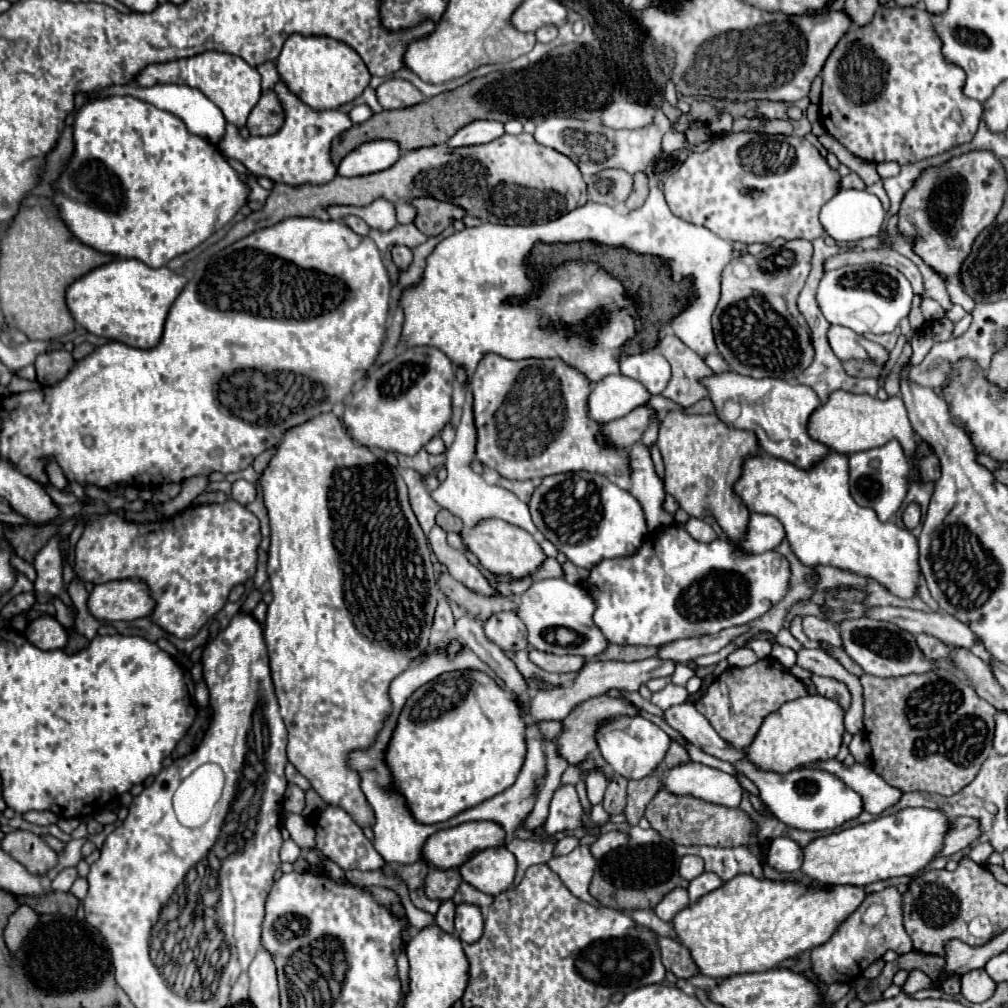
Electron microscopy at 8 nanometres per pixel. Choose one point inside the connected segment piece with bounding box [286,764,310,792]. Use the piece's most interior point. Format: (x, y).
(292, 774)

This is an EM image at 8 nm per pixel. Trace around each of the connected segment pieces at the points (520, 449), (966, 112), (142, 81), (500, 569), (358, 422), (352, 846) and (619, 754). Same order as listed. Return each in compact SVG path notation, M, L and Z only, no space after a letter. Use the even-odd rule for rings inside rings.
M484 354L470 386L478 428L476 458L500 476L526 480L580 470L606 476L630 476L628 452L598 440L602 424L588 416L590 380L564 360L508 360L498 354ZM516 388L518 394L514 392Z
M880 8L872 22L866 24L866 26L860 26L860 28L850 28L842 38L840 42L836 44L836 48L832 50L832 54L828 56L826 64L824 64L824 70L822 70L822 78L824 78L824 86L822 86L822 102L820 102L820 120L826 128L826 132L830 136L834 136L840 144L844 144L850 152L854 152L856 156L868 160L868 162L898 162L898 164L908 164L908 162L918 162L918 160L924 160L924 158L930 158L930 156L936 156L936 154L942 154L958 144L964 144L964 142L970 142L972 136L976 134L976 128L980 124L980 118L982 118L982 104L978 100L972 100L968 98L962 88L964 88L964 80L966 80L966 74L960 66L948 62L942 54L942 40L938 36L938 32L934 30L934 24L932 24L932 14L928 10L920 10L920 8Z
M204 52L192 58L172 60L166 64L152 64L136 76L136 84L144 88L156 84L186 84L190 88L198 88L222 110L224 118L238 128L246 126L250 110L256 106L262 94L261 76L258 70L248 62L244 62L240 56L220 52Z
M486 520L472 530L464 530L462 542L466 544L466 548L472 554L478 556L480 564L486 570L490 570L492 574L510 576L514 580L524 580L524 578L534 576L546 560L546 554L540 548L540 544L534 540L534 536L530 536L526 530L522 530L518 526L510 526L508 522L502 522L502 520Z
M432 346L406 348L392 362L370 370L370 378L346 400L346 432L366 448L412 456L450 422L452 388L454 364L446 354Z
M328 806L326 812L320 814L318 818L318 838L316 838L316 846L320 848L320 852L324 856L328 856L332 862L336 862L344 872L348 870L378 870L384 866L382 862L382 856L374 850L372 842L364 836L362 828L342 810L342 808L334 808L334 806ZM360 848L360 852L358 852Z
M622 716L614 720L608 720L606 726L602 726L602 734L598 734L598 748L604 760L612 766L612 770L628 780L640 780L650 774L654 774L670 748L670 736L656 726L654 722L646 720L642 716Z

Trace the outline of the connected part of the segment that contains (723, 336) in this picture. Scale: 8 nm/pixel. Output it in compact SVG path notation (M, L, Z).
M790 240L782 248L768 246L756 256L742 254L734 258L730 266L726 266L722 274L722 296L714 310L712 326L714 326L718 352L734 372L752 376L752 378L770 376L770 378L782 378L782 380L796 380L812 364L814 348L810 340L810 328L796 306L798 294L810 274L812 252L814 252L812 242Z

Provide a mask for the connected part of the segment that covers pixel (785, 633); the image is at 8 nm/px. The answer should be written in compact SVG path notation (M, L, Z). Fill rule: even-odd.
M788 628L782 629L776 636L776 643L792 648L795 652L798 652L802 648L802 644L792 636Z

